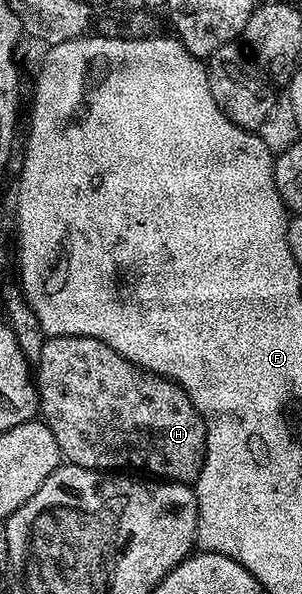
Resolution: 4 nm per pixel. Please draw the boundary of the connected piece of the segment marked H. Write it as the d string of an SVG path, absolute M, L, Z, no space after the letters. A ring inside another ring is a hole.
M47 338L41 348L41 358L37 369L34 371L33 382L37 387L39 395L42 421L46 422L47 427L53 432L53 436L59 445L60 455L70 465L80 466L86 470L102 470L104 472L123 472L126 470L139 472L135 470L144 470L145 473L152 474L150 476L152 479L164 482L185 482L191 484L198 478L203 467L203 459L208 457L207 429L197 412L197 408L193 408L187 393L171 379L163 378L159 374L150 374L149 371L142 370L141 367L133 365L129 360L125 360L125 356L113 352L113 348L101 344L101 340L93 340L92 338Z

